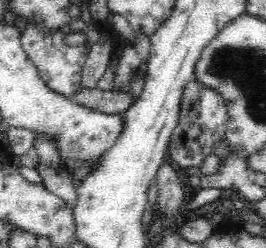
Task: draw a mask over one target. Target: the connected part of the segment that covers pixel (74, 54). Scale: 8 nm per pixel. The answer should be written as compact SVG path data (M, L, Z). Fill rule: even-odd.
M78 18L73 22L65 23L59 28L46 30L42 26L38 27L35 23L27 23L21 25L21 46L27 53L30 61L34 62L34 66L38 70L38 74L43 81L48 85L48 88L55 93L60 93L65 97L74 96L81 89L81 70L87 58L88 45L100 43L100 30L108 22L97 24L86 24L82 18ZM71 31L83 31L87 35L87 46L67 46L64 42L64 37Z

